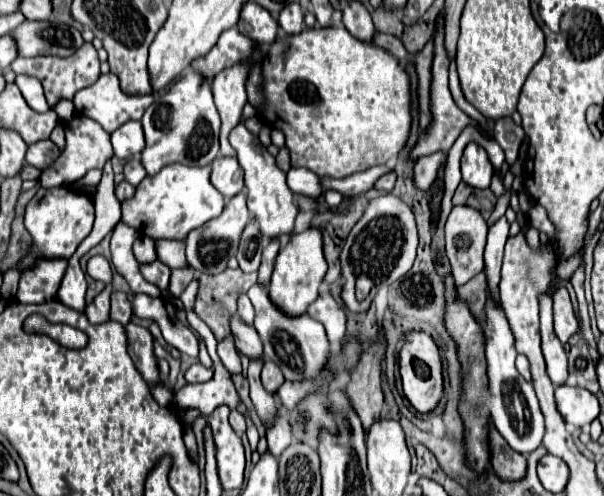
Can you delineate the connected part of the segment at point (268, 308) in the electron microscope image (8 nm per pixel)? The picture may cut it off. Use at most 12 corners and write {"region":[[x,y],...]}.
{"region":[[256,282],[248,298],[264,358],[286,380],[314,378],[330,356],[322,324],[282,316]]}

